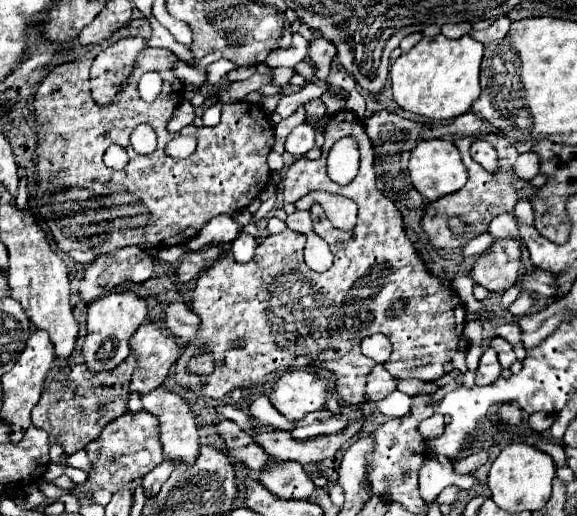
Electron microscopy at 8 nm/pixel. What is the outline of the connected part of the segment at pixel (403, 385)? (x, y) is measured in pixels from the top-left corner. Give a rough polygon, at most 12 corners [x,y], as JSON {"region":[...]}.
{"region":[[399,380],[397,390],[409,396],[434,394],[440,390],[434,382]]}

